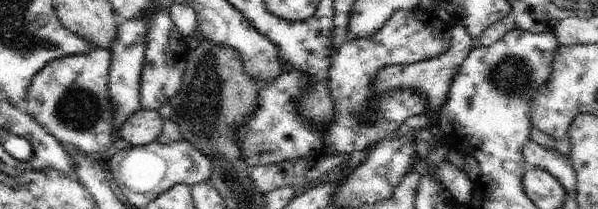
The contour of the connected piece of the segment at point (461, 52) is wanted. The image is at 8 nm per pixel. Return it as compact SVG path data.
M454 22L453 27L450 31L451 47L449 51L440 57L431 59L428 61L423 61L412 65L393 65L383 67L379 69L377 77L373 79L371 83L371 93L375 93L375 97L379 97L383 91L393 91L393 89L415 89L413 93L417 95L423 95L427 97L427 115L429 115L429 121L436 121L439 117L439 111L443 107L443 103L447 103L447 91L451 87L451 81L455 77L455 73L459 71L461 63L467 59L467 55L477 46L476 41L473 37L467 33L465 27L459 22Z

